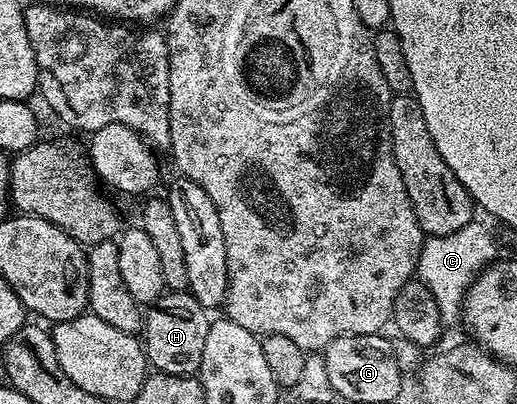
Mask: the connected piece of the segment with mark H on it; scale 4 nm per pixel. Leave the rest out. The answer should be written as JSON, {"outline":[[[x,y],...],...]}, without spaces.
{"outline":[[[167,291],[159,302],[146,312],[141,342],[147,352],[148,364],[155,371],[170,375],[194,376],[201,365],[201,353],[205,353],[205,337],[209,334],[213,319],[208,308],[203,307],[187,291]]]}

